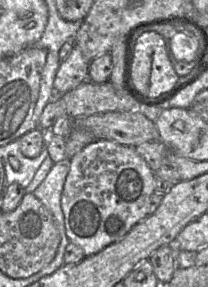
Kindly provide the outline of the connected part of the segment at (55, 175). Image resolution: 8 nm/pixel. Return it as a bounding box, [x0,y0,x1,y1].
[33,159,69,235]

